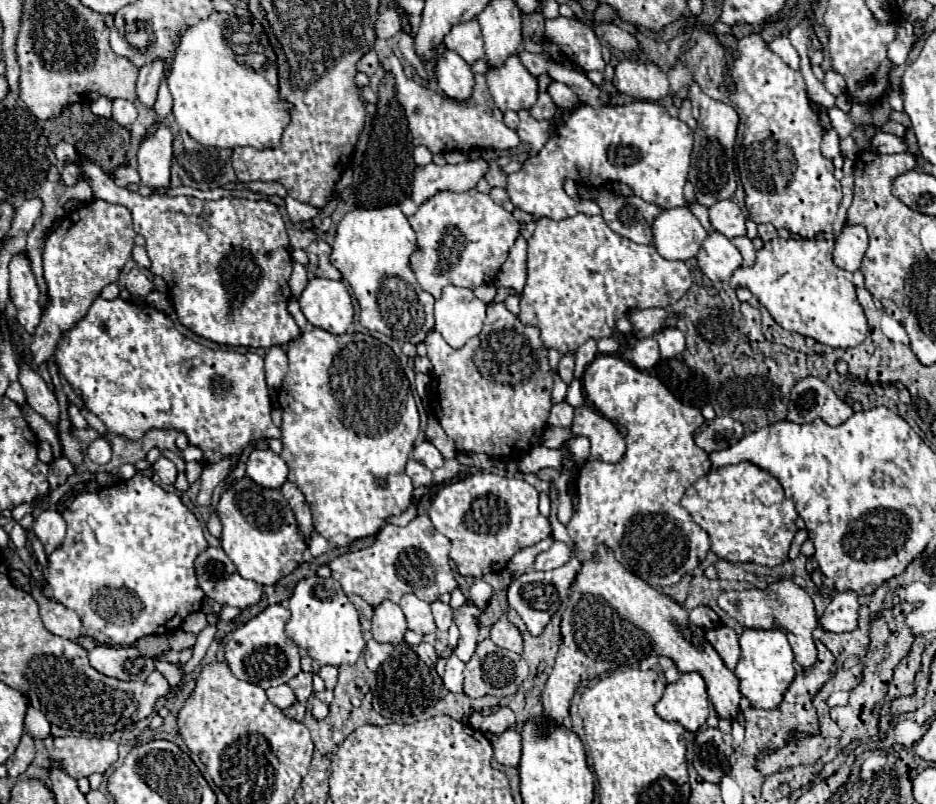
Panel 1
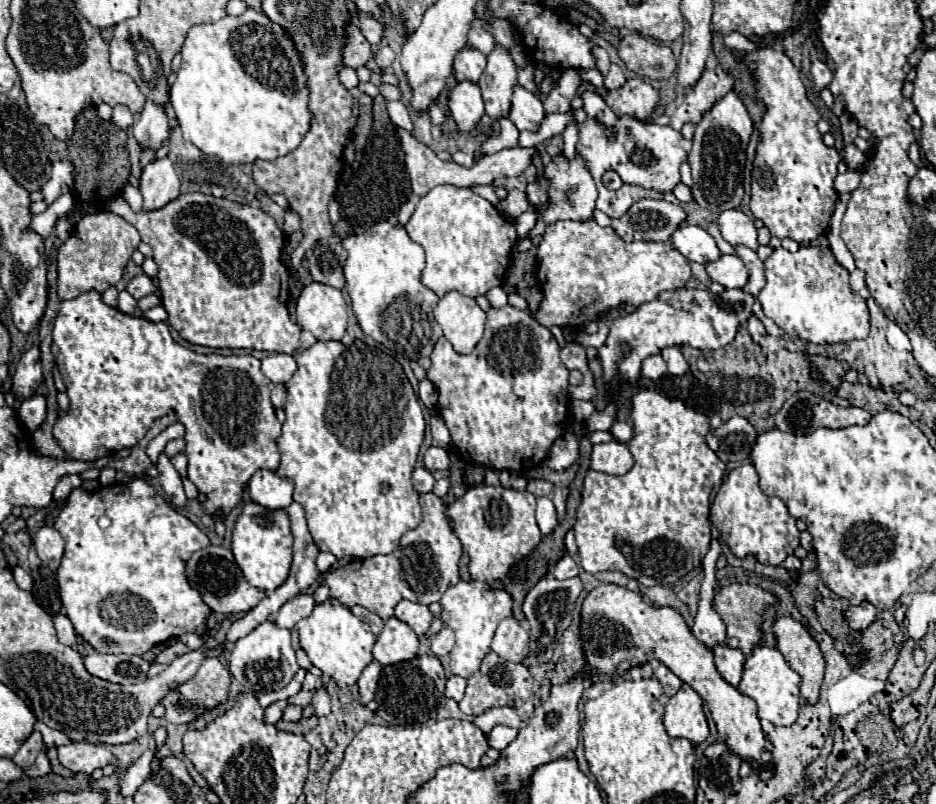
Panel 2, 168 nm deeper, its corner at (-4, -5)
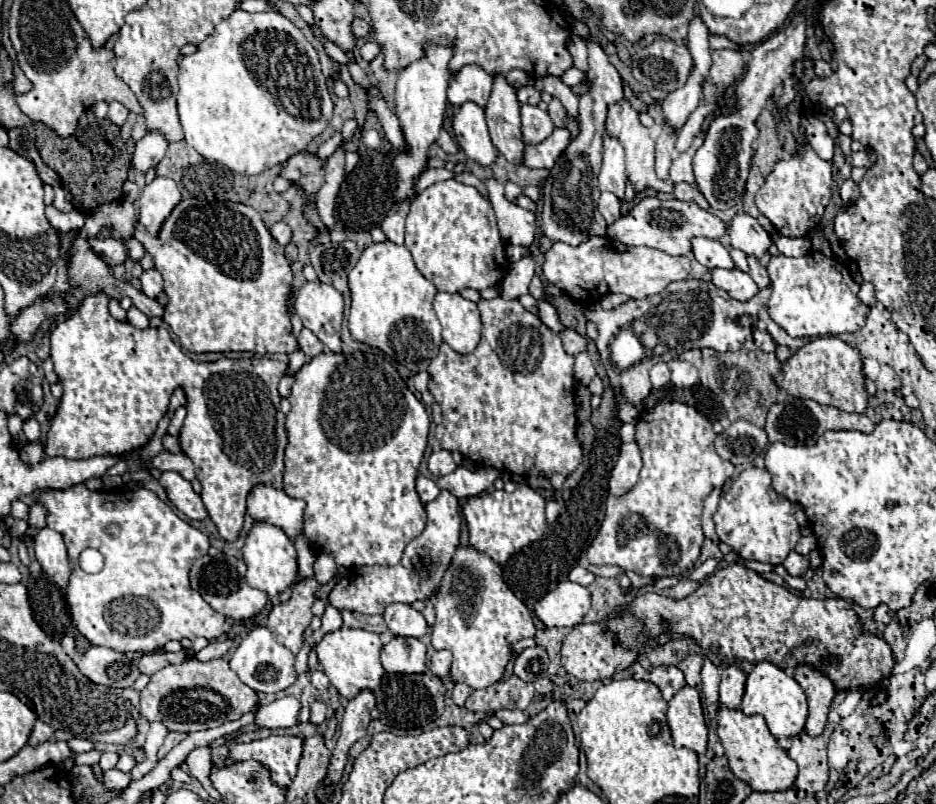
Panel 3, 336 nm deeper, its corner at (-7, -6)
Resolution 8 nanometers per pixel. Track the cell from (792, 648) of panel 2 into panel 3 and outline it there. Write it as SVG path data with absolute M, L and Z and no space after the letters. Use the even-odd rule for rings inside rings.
M809 665L797 667L793 677L801 685L801 689L805 691L807 703L809 703L809 719L807 719L807 725L805 725L805 733L817 737L825 729L829 705L835 697L835 687L823 673L815 671Z

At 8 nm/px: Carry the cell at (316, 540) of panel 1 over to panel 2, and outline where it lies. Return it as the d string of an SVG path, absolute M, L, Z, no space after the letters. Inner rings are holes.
M320 552L320 556L316 558L316 566L318 566L318 570L320 570L322 574L328 572L334 562L336 562L336 556L332 556L330 552Z

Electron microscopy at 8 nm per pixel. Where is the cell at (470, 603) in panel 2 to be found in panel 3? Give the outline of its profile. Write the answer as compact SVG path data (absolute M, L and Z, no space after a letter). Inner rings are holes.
M459 545L453 559L451 559L451 565L445 569L445 575L441 579L441 587L437 589L435 623L431 625L433 649L449 649L453 653L453 669L451 669L453 681L467 683L473 689L483 689L483 687L489 687L489 685L501 681L503 671L513 655L513 651L511 651L513 643L517 643L519 639L525 639L525 637L535 637L535 631L537 629L533 625L531 611L527 609L527 605L523 601L519 601L515 597L515 593L503 581L501 565L493 563L493 559L489 559L489 555L481 555L481 551L477 551L471 545L467 545L467 547ZM455 581L473 581L473 583L471 583L471 589L467 589L467 585L465 585L457 593Z

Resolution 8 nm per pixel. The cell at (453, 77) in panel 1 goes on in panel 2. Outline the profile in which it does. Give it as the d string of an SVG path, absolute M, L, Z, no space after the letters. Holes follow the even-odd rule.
M458 82L450 90L450 112L458 124L458 130L470 132L478 126L480 118L484 116L484 102L474 82Z

